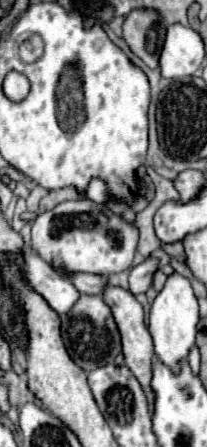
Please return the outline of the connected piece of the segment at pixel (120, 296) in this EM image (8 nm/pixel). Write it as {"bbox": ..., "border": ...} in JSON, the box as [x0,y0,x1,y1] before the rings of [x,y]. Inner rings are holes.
{"bbox":[102,286,154,412],"border":[[[106,286],[104,294],[102,294],[104,302],[112,308],[112,314],[114,314],[114,320],[118,324],[118,330],[122,334],[122,352],[124,352],[124,362],[126,366],[130,368],[130,372],[138,378],[146,398],[148,398],[148,406],[150,406],[150,412],[154,410],[154,390],[150,390],[150,374],[152,374],[152,364],[154,364],[154,344],[152,344],[152,338],[148,334],[148,328],[144,324],[144,310],[140,306],[140,302],[124,288],[118,288],[118,286]]]}

